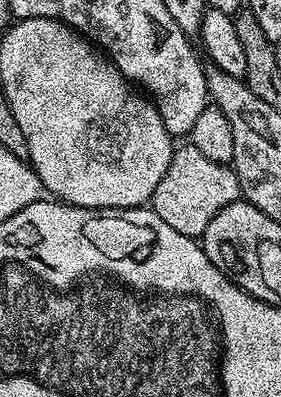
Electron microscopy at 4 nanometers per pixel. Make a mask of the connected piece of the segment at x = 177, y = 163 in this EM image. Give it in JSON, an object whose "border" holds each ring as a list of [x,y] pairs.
{"border":[[[184,144],[172,153],[169,168],[165,168],[165,176],[161,176],[161,184],[157,184],[149,206],[169,228],[181,232],[181,236],[199,240],[205,228],[209,228],[209,220],[240,198],[239,181],[230,165],[209,160],[197,147]]]}

